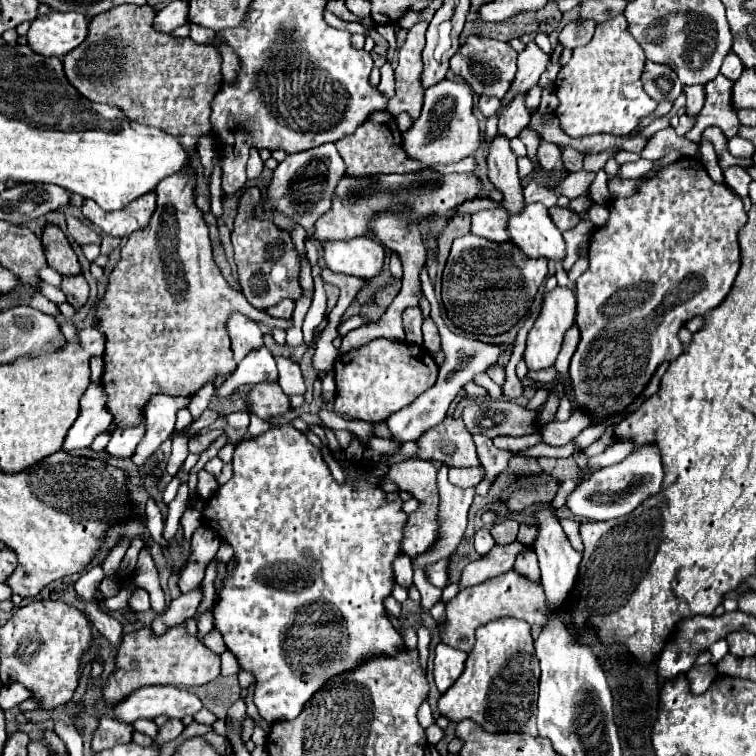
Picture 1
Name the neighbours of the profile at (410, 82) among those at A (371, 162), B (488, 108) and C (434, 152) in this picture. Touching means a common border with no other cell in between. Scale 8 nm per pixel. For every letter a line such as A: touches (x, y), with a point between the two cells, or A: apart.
A: touches (390, 112)
B: apart
C: touches (421, 107)

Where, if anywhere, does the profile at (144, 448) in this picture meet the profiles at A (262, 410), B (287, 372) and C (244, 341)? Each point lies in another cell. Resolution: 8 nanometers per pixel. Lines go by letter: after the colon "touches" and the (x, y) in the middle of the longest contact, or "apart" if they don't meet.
A: apart
B: apart
C: apart

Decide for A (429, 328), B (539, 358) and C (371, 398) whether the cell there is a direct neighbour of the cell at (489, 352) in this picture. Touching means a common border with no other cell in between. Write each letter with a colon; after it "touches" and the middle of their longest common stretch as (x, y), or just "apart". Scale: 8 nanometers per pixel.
A: touches (437, 328)
B: apart
C: touches (418, 396)

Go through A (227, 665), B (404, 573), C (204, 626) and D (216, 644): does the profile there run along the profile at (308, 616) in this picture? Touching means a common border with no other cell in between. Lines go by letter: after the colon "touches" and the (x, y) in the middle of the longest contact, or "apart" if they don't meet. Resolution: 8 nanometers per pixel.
A: touches (235, 658)
B: touches (392, 568)
C: touches (213, 619)
D: touches (222, 638)

